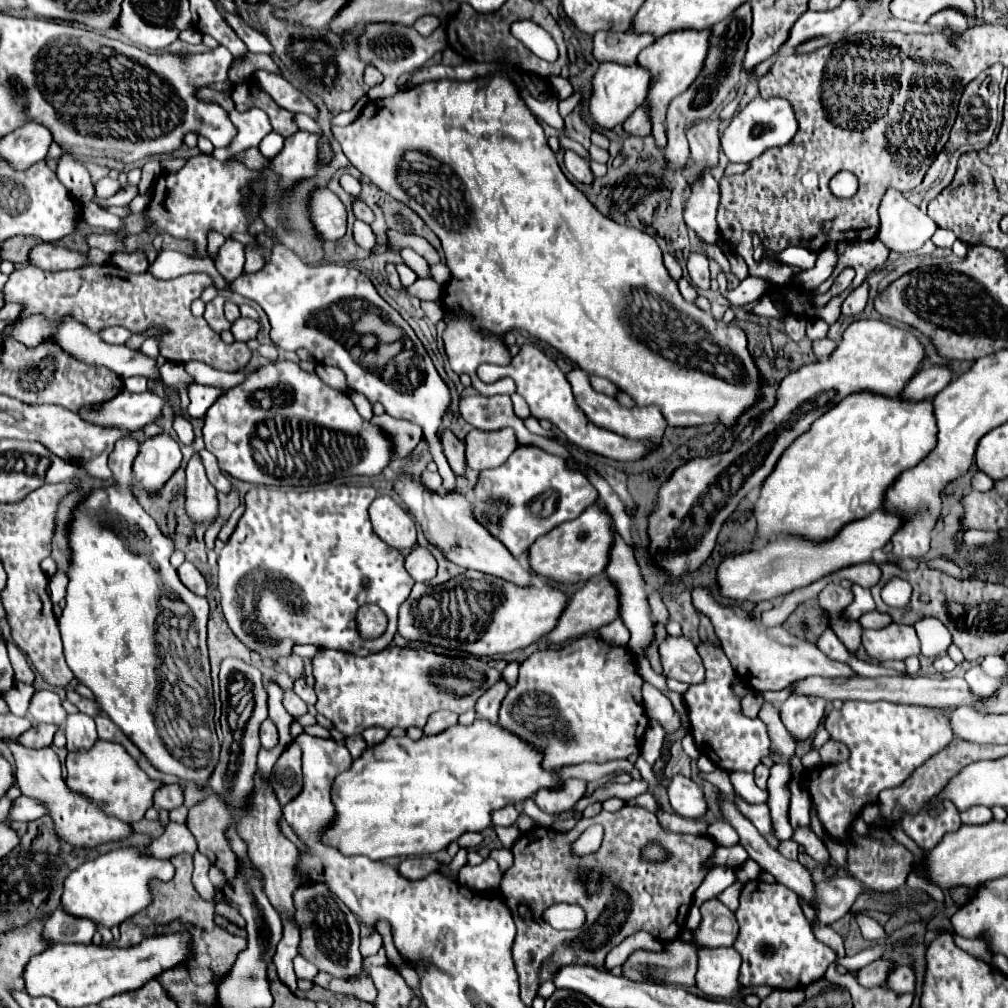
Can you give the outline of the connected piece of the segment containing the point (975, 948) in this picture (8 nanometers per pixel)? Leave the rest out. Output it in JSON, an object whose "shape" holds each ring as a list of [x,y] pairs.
{"shape":[[[952,930],[947,932],[953,936],[954,942],[959,948],[980,960],[991,964],[993,953],[988,949],[988,946],[984,941],[981,939],[965,939]]]}

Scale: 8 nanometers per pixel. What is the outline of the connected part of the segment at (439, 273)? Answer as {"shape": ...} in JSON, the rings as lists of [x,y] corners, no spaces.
{"shape":[[[436,263],[436,265],[430,265],[430,277],[436,281],[436,283],[446,283],[450,273],[448,273],[448,267],[444,263]]]}

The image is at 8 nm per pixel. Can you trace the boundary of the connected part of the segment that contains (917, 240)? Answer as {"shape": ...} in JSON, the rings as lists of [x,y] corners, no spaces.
{"shape":[[[888,187],[880,203],[880,231],[878,239],[898,253],[910,253],[920,249],[934,233],[938,225],[916,205],[912,205],[904,193]]]}

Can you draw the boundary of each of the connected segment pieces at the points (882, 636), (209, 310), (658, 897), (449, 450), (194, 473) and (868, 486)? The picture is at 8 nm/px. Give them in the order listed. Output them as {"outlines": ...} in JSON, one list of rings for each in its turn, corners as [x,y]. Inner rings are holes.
{"outlines":[[[[890,623],[884,629],[866,629],[862,633],[862,645],[874,661],[906,659],[910,655],[920,655],[918,635],[912,625]]],[[[218,295],[214,301],[210,301],[210,303],[206,305],[204,319],[208,321],[208,325],[210,325],[216,333],[222,333],[222,331],[228,331],[228,329],[230,329],[230,323],[226,321],[224,311],[222,311],[222,305],[224,304],[224,297],[222,297],[222,295]]],[[[626,805],[616,813],[602,811],[596,817],[580,819],[568,833],[546,827],[534,827],[522,833],[512,847],[514,865],[504,873],[500,883],[504,905],[510,909],[518,927],[514,941],[514,963],[520,975],[522,1001],[532,1007],[538,987],[544,981],[552,981],[554,975],[566,965],[604,965],[606,955],[638,931],[646,931],[662,943],[678,939],[692,905],[692,895],[708,873],[704,863],[714,853],[714,847],[716,843],[708,837],[662,829],[656,815],[638,805]],[[590,825],[604,827],[602,845],[598,851],[578,857],[572,853],[572,843]],[[650,843],[666,849],[666,861],[646,863],[640,857],[640,851]],[[568,865],[604,865],[604,869],[608,869],[612,877],[620,877],[620,881],[616,881],[616,885],[608,885],[600,897],[584,897],[584,889],[568,877]],[[556,903],[580,905],[586,913],[586,923],[574,931],[556,931],[542,919],[544,909]]],[[[444,431],[442,445],[444,445],[444,455],[446,455],[454,475],[466,477],[466,447],[464,447],[464,443],[452,431]]],[[[198,453],[192,455],[186,467],[186,505],[188,513],[192,513],[196,521],[210,523],[218,515],[216,489],[212,487],[204,473],[204,465]]],[[[856,391],[816,419],[812,429],[782,453],[776,469],[764,481],[754,509],[758,535],[770,539],[786,531],[814,541],[834,537],[836,529],[878,509],[894,481],[928,457],[934,447],[932,399],[904,401],[902,397]]]]}

